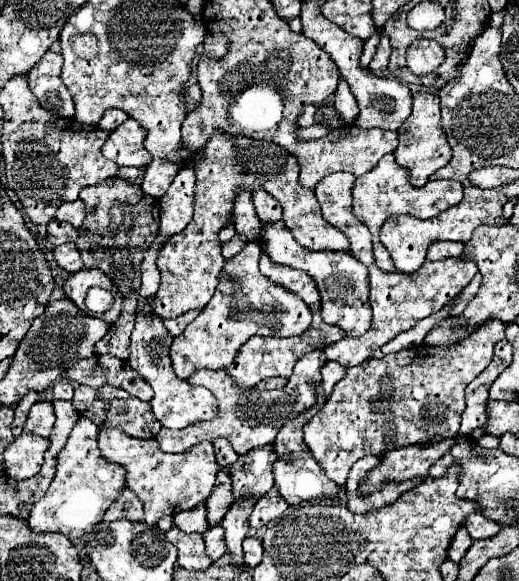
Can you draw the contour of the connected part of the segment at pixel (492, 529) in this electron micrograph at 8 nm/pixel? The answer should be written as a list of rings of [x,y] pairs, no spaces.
[[[480,512],[470,514],[468,518],[464,518],[462,522],[470,534],[472,540],[486,540],[486,538],[494,538],[500,532],[500,526],[496,526],[496,522],[484,518]]]

